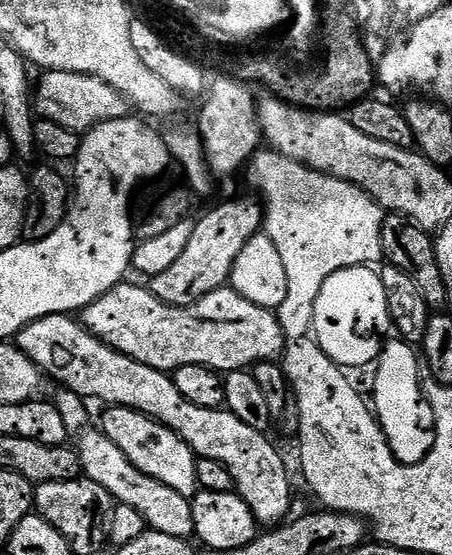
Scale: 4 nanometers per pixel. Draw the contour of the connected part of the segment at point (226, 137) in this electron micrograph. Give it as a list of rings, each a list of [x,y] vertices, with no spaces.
[[[229,75],[221,76],[209,82],[206,106],[198,117],[196,129],[201,136],[211,174],[230,177],[237,169],[245,170],[249,166],[250,158],[258,152],[264,138],[258,124],[256,100],[250,94],[251,86]]]

